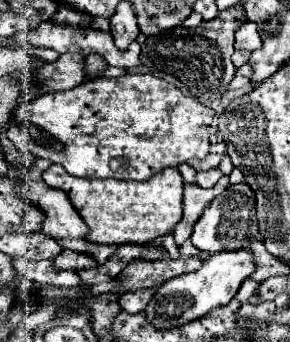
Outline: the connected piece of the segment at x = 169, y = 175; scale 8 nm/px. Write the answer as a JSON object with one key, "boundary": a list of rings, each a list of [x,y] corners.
{"boundary":[[[53,164],[43,172],[45,184],[67,192],[71,204],[89,226],[89,242],[95,244],[145,244],[157,236],[173,232],[183,216],[183,178],[177,168],[167,168],[147,182],[123,180],[87,180],[67,174],[63,166]]]}

